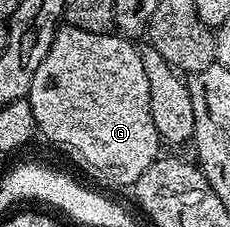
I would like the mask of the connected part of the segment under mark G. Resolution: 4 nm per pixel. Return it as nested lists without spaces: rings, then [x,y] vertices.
[[[62,25],[53,37],[47,56],[43,56],[43,64],[35,68],[35,80],[31,80],[27,100],[35,112],[40,137],[74,150],[109,186],[133,187],[135,180],[162,153],[163,143],[159,132],[155,132],[155,120],[151,120],[151,92],[147,88],[141,51],[120,33],[96,34]]]

